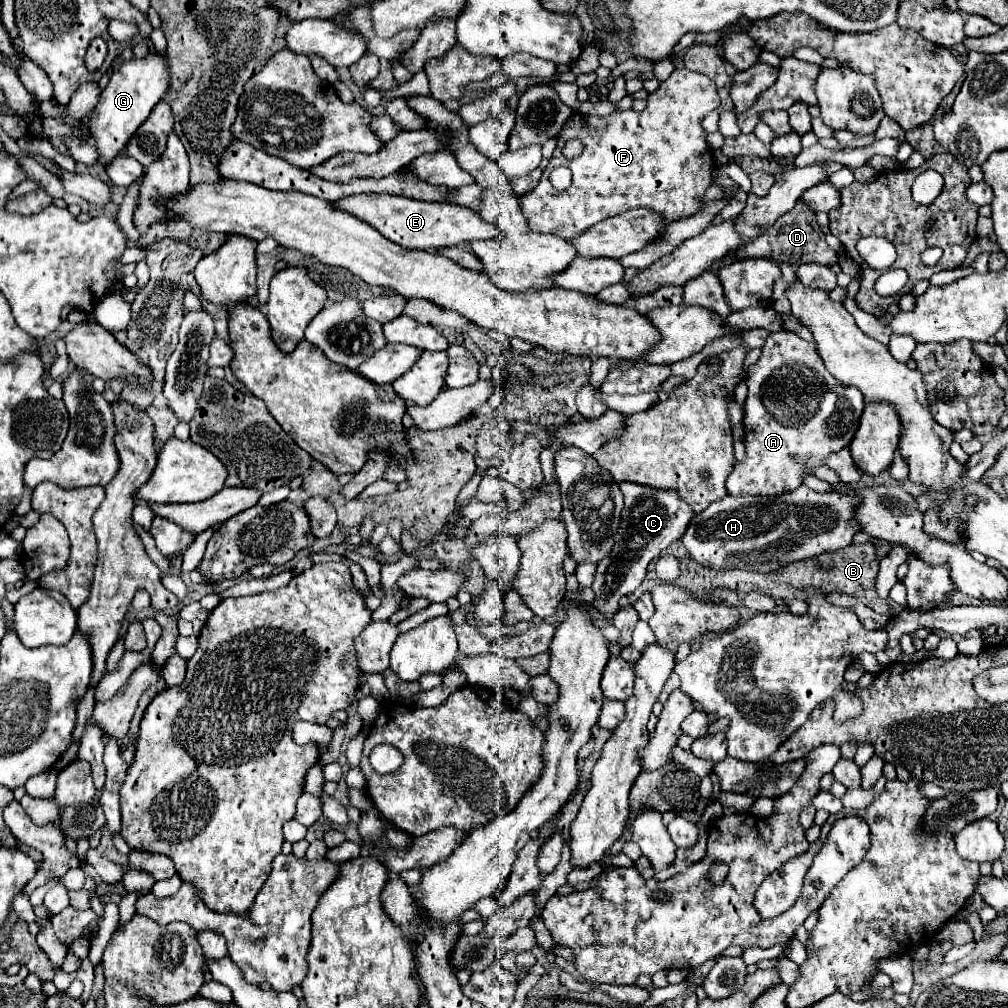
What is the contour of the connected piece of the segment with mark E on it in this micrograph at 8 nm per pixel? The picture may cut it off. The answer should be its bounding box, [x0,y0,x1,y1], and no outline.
[334,193,498,251]

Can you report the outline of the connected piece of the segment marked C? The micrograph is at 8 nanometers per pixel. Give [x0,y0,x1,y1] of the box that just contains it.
[590,483,694,623]

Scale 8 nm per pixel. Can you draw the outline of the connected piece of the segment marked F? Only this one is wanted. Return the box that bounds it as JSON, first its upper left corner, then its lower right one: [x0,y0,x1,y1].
[518,67,720,241]

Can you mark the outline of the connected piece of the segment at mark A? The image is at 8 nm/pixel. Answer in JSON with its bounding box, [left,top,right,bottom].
[726,331,864,495]

